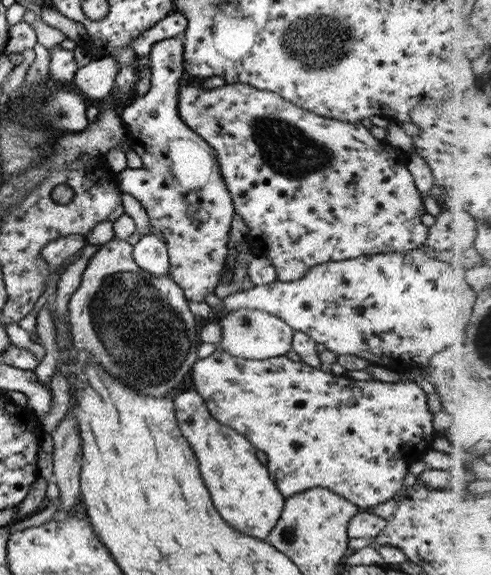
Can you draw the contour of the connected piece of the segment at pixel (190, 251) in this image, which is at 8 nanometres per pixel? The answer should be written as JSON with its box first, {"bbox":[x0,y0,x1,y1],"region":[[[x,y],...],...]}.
{"bbox":[116,34,235,303],"region":[[[177,34],[157,41],[149,53],[149,88],[144,94],[135,95],[121,106],[120,119],[126,127],[129,149],[142,159],[141,168],[116,174],[116,186],[120,192],[129,193],[144,208],[150,226],[163,233],[169,259],[168,273],[172,281],[183,291],[188,303],[202,302],[213,293],[224,269],[224,257],[228,249],[228,233],[231,218],[235,214],[232,198],[222,181],[215,154],[209,145],[196,135],[177,114],[177,95],[183,73],[183,36]]]}

